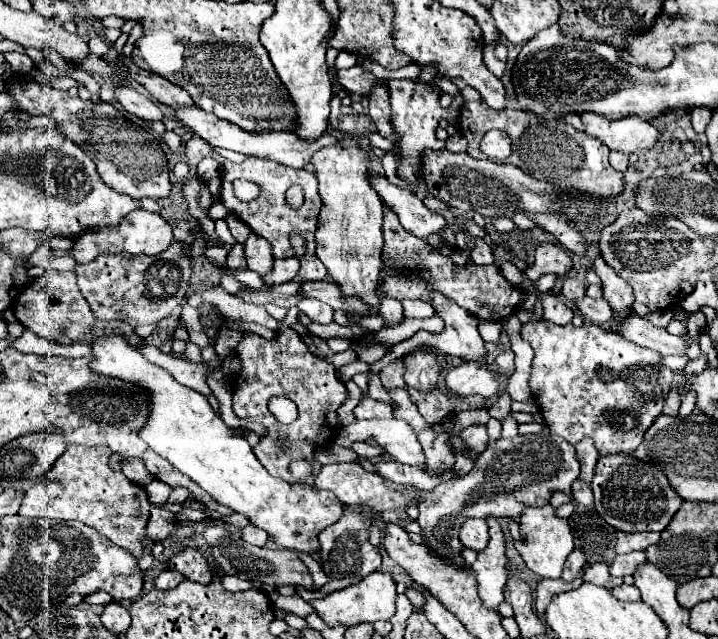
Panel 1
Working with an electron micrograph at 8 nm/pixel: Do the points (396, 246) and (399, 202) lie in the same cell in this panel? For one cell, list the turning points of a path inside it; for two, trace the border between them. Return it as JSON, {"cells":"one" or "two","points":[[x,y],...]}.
{"cells":"two","points":[[384,206],[389,206],[397,214],[399,223],[407,233],[411,233],[411,235],[419,239],[426,239],[433,233],[441,232]]}

